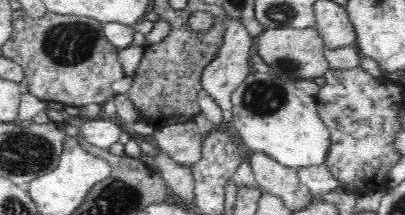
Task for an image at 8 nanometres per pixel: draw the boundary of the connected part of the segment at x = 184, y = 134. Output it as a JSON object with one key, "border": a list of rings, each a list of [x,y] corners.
{"border":[[[192,120],[156,127],[151,136],[168,156],[184,166],[189,167],[200,159],[203,133]]]}

